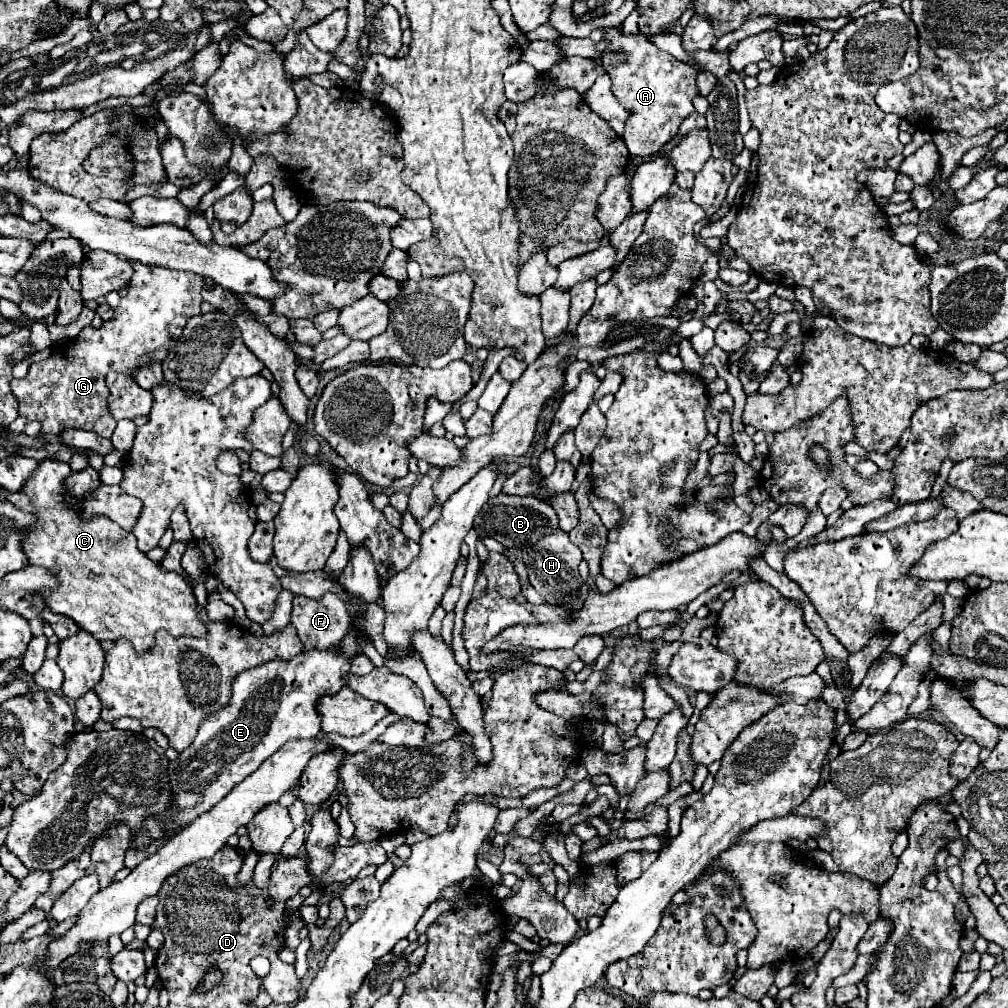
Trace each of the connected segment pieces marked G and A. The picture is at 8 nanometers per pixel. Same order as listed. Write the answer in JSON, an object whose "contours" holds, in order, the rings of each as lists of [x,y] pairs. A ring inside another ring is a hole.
{"contours":[[[[133,263],[133,277],[131,285],[127,287],[127,295],[121,297],[121,303],[115,307],[115,313],[109,321],[105,321],[99,329],[87,325],[75,339],[67,341],[61,347],[63,355],[61,353],[53,355],[51,351],[49,359],[33,363],[23,379],[11,381],[11,391],[19,401],[19,415],[25,417],[27,421],[39,421],[43,435],[47,433],[59,435],[65,429],[83,429],[83,431],[93,431],[105,439],[111,439],[117,421],[113,419],[108,407],[109,390],[105,383],[107,371],[119,371],[125,373],[127,377],[133,377],[133,371],[137,371],[139,367],[147,367],[147,363],[151,361],[163,361],[173,351],[187,321],[201,313],[199,309],[203,301],[201,289],[203,289],[203,277],[199,275],[157,265]]],[[[621,25],[607,27],[603,39],[609,41],[605,53],[601,55],[603,69],[611,79],[613,95],[629,111],[621,137],[631,155],[657,153],[675,137],[681,121],[695,111],[693,97],[699,95],[695,85],[697,71],[657,49],[643,33],[625,35]]]]}

